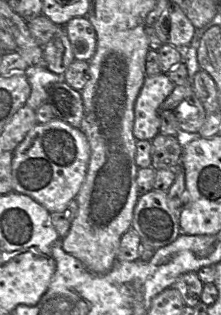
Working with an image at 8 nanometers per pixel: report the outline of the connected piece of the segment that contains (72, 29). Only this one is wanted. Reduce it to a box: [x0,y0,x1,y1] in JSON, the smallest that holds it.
[65,17,97,62]

